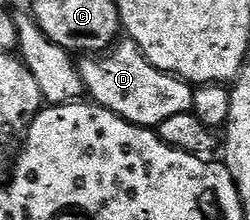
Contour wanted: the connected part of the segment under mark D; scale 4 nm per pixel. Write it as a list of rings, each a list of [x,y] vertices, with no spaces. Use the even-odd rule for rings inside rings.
[[[122,39],[105,53],[83,56],[78,61],[78,70],[89,100],[93,104],[103,105],[133,125],[156,127],[172,115],[192,110],[194,89],[190,82],[152,67],[138,44],[132,40]]]

